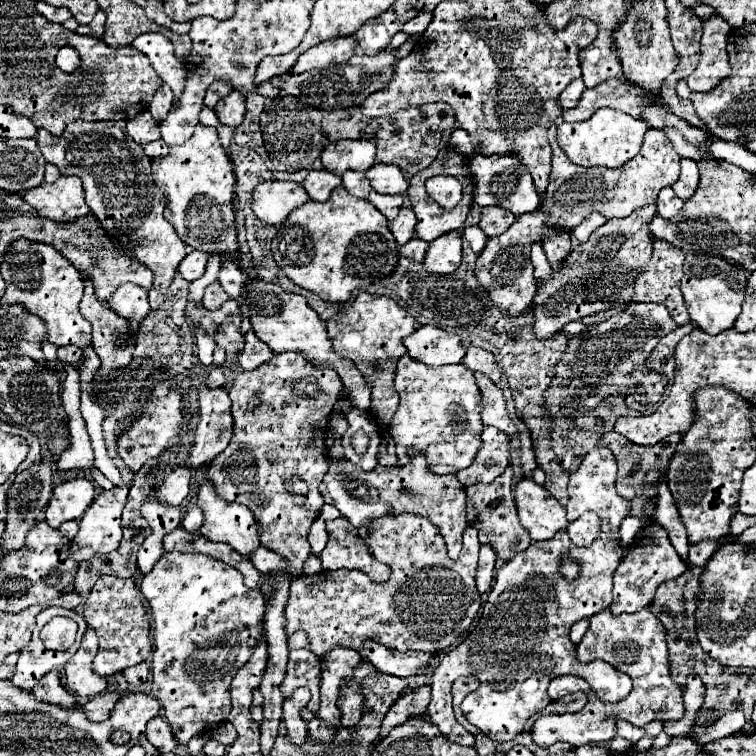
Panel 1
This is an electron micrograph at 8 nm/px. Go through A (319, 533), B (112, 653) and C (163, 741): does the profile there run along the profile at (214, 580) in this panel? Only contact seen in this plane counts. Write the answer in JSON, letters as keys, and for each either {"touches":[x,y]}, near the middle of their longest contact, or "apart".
{"A":"apart","B":{"touches":[149,617]},"C":{"touches":[170,727]}}

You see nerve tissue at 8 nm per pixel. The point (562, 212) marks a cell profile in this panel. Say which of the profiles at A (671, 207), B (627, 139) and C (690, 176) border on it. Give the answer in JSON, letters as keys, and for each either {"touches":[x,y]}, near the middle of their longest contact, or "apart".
{"A":{"touches":[659,192]},"B":{"touches":[601,166]},"C":{"touches":[679,172]}}

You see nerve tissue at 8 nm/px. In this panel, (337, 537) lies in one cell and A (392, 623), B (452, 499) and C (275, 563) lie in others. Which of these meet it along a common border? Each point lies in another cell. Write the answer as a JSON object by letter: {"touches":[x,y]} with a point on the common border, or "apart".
{"A":{"touches":[363,571]},"B":{"touches":[349,521]},"C":"apart"}

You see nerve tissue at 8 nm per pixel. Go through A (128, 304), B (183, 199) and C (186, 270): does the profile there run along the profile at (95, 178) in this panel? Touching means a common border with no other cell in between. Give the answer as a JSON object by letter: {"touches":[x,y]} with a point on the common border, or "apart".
{"A":{"touches":[148,299]},"B":{"touches":[165,207]},"C":{"touches":[181,260]}}

